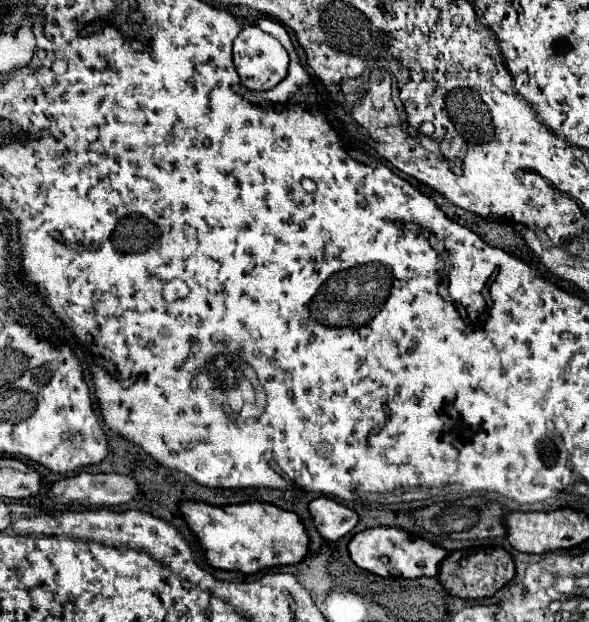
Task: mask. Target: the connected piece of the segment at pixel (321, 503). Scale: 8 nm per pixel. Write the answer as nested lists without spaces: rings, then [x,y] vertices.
[[[319,496],[315,500],[309,502],[309,514],[313,518],[313,524],[317,528],[317,532],[321,534],[321,538],[335,542],[339,538],[343,538],[347,532],[351,532],[357,524],[357,514],[349,508],[345,508],[343,504]]]

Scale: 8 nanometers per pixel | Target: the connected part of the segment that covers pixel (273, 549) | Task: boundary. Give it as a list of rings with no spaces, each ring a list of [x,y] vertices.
[[[185,500],[179,504],[179,512],[203,548],[205,562],[213,568],[255,574],[263,568],[297,564],[305,558],[309,548],[309,536],[299,516],[267,502],[211,506],[207,502]]]

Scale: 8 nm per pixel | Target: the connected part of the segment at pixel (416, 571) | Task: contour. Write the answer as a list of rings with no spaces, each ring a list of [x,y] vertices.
[[[369,528],[359,534],[355,534],[347,546],[351,560],[377,576],[403,576],[403,578],[421,578],[421,576],[437,576],[439,564],[443,556],[447,556],[447,550],[433,546],[427,540],[413,538],[407,532],[399,528]]]

